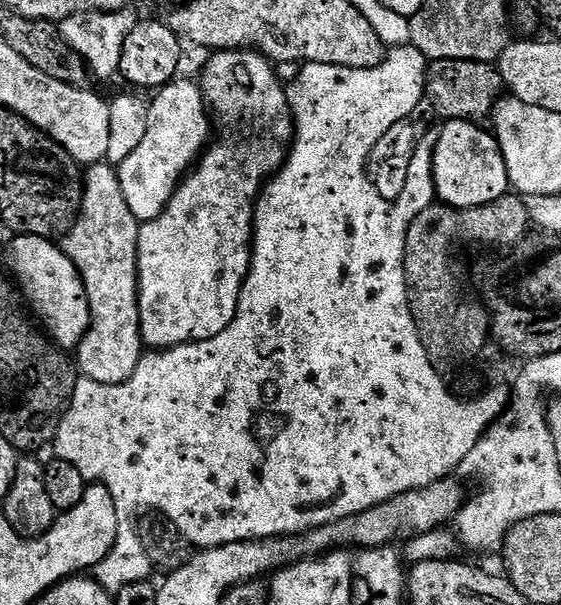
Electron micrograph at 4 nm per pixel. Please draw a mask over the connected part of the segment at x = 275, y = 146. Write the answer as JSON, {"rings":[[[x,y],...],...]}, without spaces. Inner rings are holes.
{"rings":[[[251,48],[221,50],[208,58],[211,59],[203,70],[201,81],[203,101],[214,117],[216,114],[219,118],[227,118],[231,131],[220,142],[212,141],[204,149],[190,173],[176,186],[163,214],[140,225],[137,240],[139,328],[147,348],[170,350],[172,346],[184,346],[187,342],[213,340],[213,336],[221,336],[221,332],[233,324],[241,288],[252,265],[251,243],[257,230],[255,203],[269,179],[278,174],[287,161],[295,136],[287,91],[284,83],[279,83],[271,59]]]}

